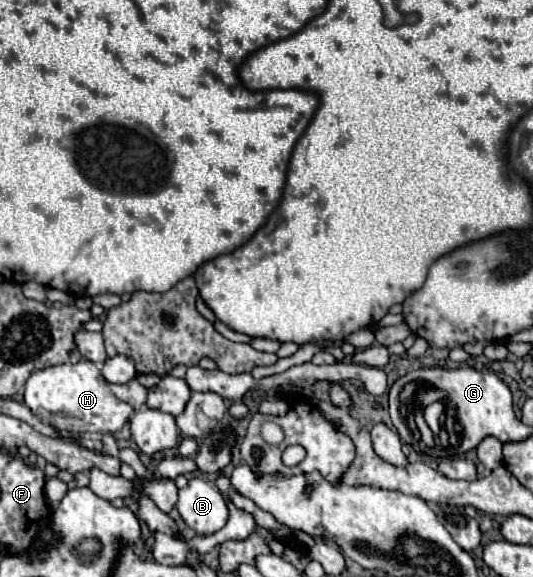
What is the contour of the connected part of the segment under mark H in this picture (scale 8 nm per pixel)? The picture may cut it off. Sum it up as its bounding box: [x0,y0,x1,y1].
[25,359,147,435]

